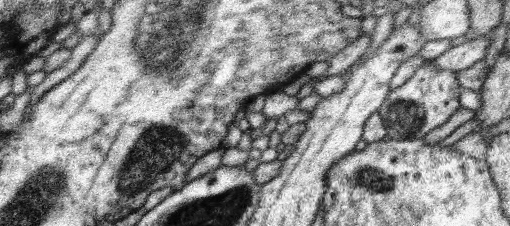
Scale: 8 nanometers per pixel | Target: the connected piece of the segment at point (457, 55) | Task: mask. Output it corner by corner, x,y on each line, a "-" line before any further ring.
488,33
458,46
453,46
444,54
431,59
431,62
439,70
461,71
470,68
470,66
485,58
486,49
490,46
491,36
492,34

